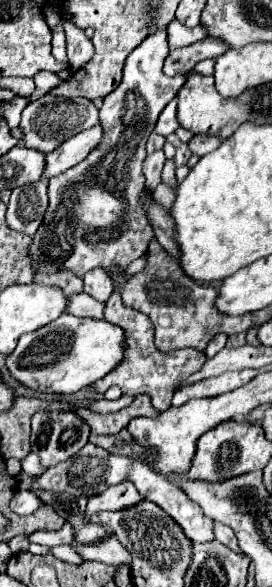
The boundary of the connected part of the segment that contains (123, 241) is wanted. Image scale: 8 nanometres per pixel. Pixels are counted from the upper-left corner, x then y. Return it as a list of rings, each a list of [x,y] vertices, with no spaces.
[[[156,30],[130,52],[120,86],[104,98],[100,108],[100,124],[104,124],[102,144],[80,164],[50,178],[46,216],[28,246],[34,272],[68,270],[84,276],[96,266],[104,270],[112,268],[112,264],[126,268],[132,260],[146,254],[152,228],[148,228],[138,202],[144,190],[142,162],[146,158],[146,140],[164,106],[188,78],[164,76],[162,64],[169,53],[167,40],[166,30]]]

